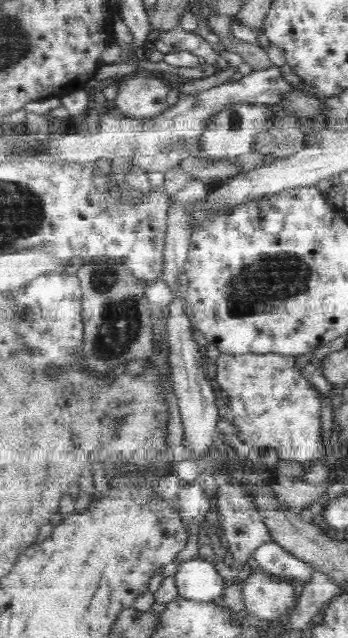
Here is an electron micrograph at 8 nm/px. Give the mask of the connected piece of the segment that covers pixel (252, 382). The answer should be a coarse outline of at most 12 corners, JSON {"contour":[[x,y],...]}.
{"contour":[[220,354],[220,417],[303,463],[322,448],[319,400],[295,356]]}

